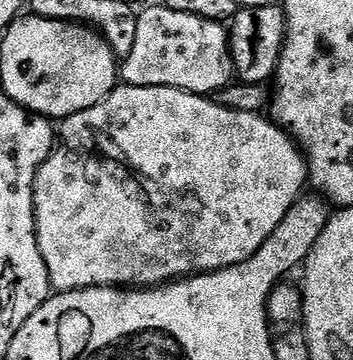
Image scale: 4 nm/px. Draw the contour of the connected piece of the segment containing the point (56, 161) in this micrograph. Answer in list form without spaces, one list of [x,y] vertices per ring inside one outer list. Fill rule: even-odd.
[[[118,86],[114,88],[113,93],[111,93],[111,95],[103,102],[99,102],[87,110],[76,112],[75,115],[67,117],[60,125],[59,143],[54,147],[53,155],[50,156],[49,161],[41,167],[35,180],[35,190],[33,191],[35,230],[37,231],[39,250],[43,254],[43,260],[47,262],[50,285],[52,285],[57,292],[74,292],[80,288],[112,288],[114,286],[136,286],[138,289],[144,290],[182,278],[196,276],[203,272],[218,272],[219,270],[230,268],[241,262],[247,262],[247,260],[263,246],[263,242],[267,242],[267,238],[271,238],[271,234],[275,234],[275,226],[279,226],[279,222],[283,222],[283,218],[287,218],[291,206],[296,200],[301,199],[308,184],[309,165],[306,161],[305,153],[298,148],[296,140],[294,140],[288,132],[284,132],[279,125],[273,123],[272,119],[266,118],[264,115],[256,112],[227,110],[223,106],[219,106],[216,99],[196,96],[195,94],[184,92],[178,88],[131,88],[128,86]]]

